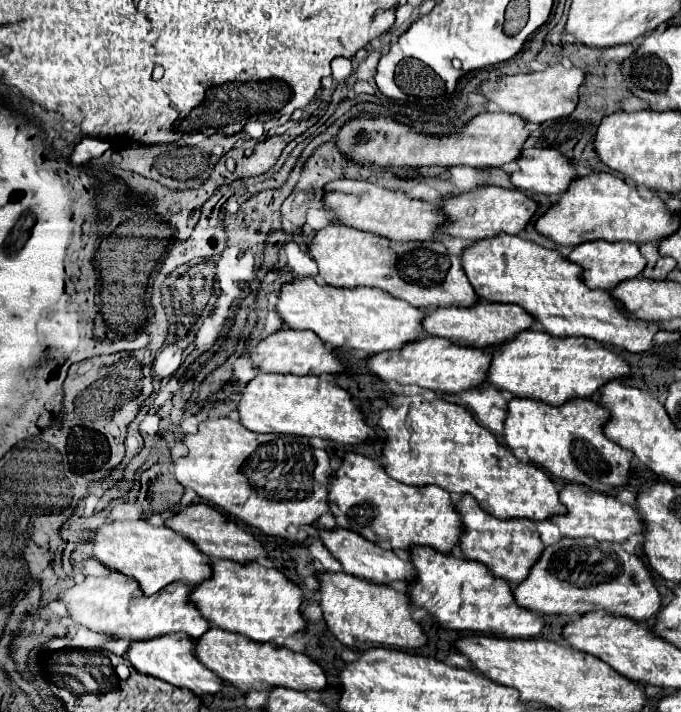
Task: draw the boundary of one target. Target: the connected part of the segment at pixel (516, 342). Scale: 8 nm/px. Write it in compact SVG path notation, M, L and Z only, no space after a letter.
M524 330L508 344L492 348L488 366L488 384L508 390L514 396L544 400L548 404L564 404L570 398L586 398L598 394L598 388L614 378L630 374L628 364L604 344L584 336L552 336L542 330Z

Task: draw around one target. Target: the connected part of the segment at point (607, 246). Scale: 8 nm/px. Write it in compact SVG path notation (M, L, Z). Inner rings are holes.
M606 240L584 242L580 246L574 246L568 258L582 268L582 280L588 284L588 288L600 290L610 290L622 280L636 278L646 266L646 260L638 252L638 244L632 242L606 242Z

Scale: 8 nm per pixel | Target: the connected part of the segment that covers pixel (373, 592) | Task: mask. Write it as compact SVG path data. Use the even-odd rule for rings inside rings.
M318 572L318 594L328 630L350 648L370 648L384 644L388 648L418 648L426 644L426 636L412 618L410 600L404 592L388 584L368 582L346 572Z

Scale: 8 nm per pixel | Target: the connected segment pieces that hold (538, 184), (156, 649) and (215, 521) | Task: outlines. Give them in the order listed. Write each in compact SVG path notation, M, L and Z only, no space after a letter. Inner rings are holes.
M524 148L516 158L518 170L510 170L510 182L520 192L562 194L576 176L574 166L552 148Z
M178 632L178 634L166 634L160 638L152 638L152 640L132 642L126 658L138 672L144 672L146 676L156 676L158 680L164 680L178 688L188 688L194 694L220 692L220 678L198 662L198 658L194 656L194 640L188 634Z
M188 504L182 506L178 512L174 512L166 522L166 528L182 534L184 538L188 538L190 542L194 542L194 546L198 546L206 556L210 558L226 558L226 560L238 560L238 562L246 562L246 560L256 560L266 556L262 544L248 532L244 532L242 528L238 528L232 520L228 520L222 512L218 512L216 508L208 506L208 504Z

